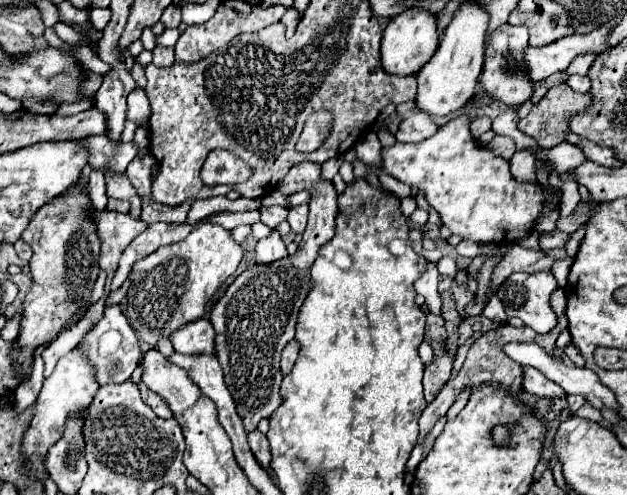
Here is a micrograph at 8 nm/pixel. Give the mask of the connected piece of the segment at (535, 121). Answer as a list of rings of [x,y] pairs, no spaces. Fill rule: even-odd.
[[[555,84],[533,110],[519,120],[519,130],[535,138],[541,148],[553,148],[565,140],[567,118],[591,102],[589,94],[577,94],[567,84]]]

